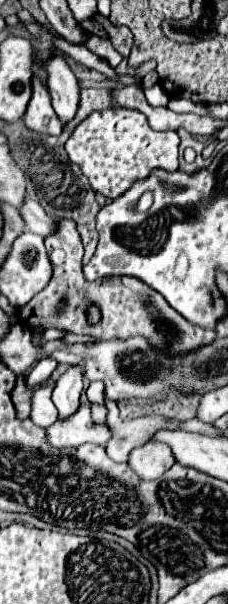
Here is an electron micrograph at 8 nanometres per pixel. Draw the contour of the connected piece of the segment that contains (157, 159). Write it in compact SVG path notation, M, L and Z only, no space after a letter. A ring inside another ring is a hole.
M111 107L105 113L91 113L65 143L69 159L83 169L91 187L107 199L121 197L135 181L149 177L153 169L175 171L179 167L177 147L179 135L175 131L153 131L141 111L117 107ZM99 173L109 175L107 189L97 189Z

